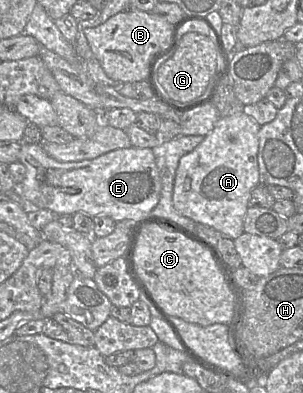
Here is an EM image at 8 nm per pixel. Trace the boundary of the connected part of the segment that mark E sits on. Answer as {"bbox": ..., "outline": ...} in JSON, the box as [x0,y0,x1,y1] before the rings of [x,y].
{"bbox":[18,144,161,222],"outline":[[[21,144],[19,162],[26,168],[26,176],[18,185],[18,194],[30,205],[45,208],[56,215],[85,213],[91,217],[108,216],[116,222],[138,220],[151,215],[159,202],[161,178],[156,159],[150,148],[122,148],[105,153],[95,159],[59,162],[45,152],[42,144]]]}

